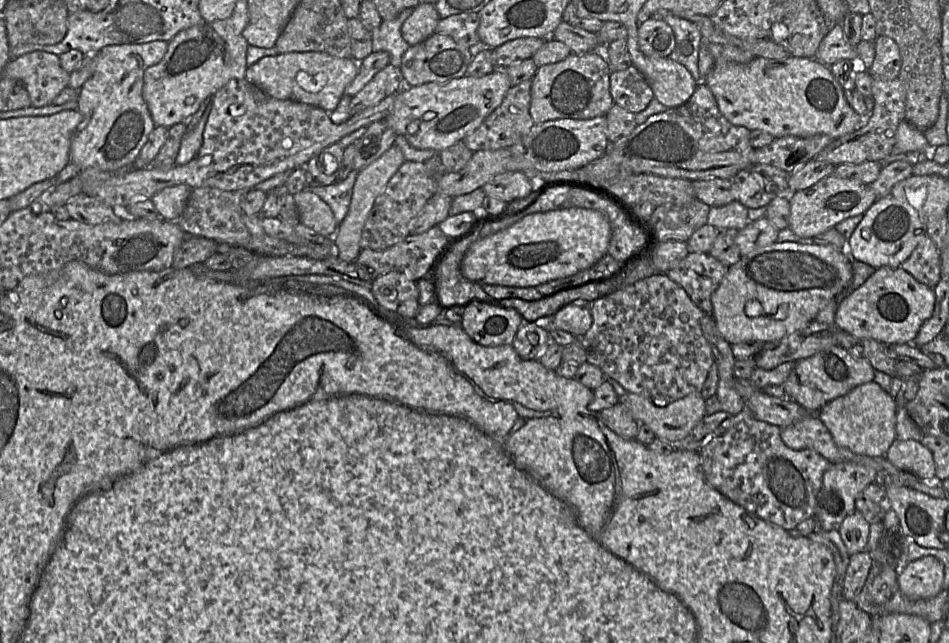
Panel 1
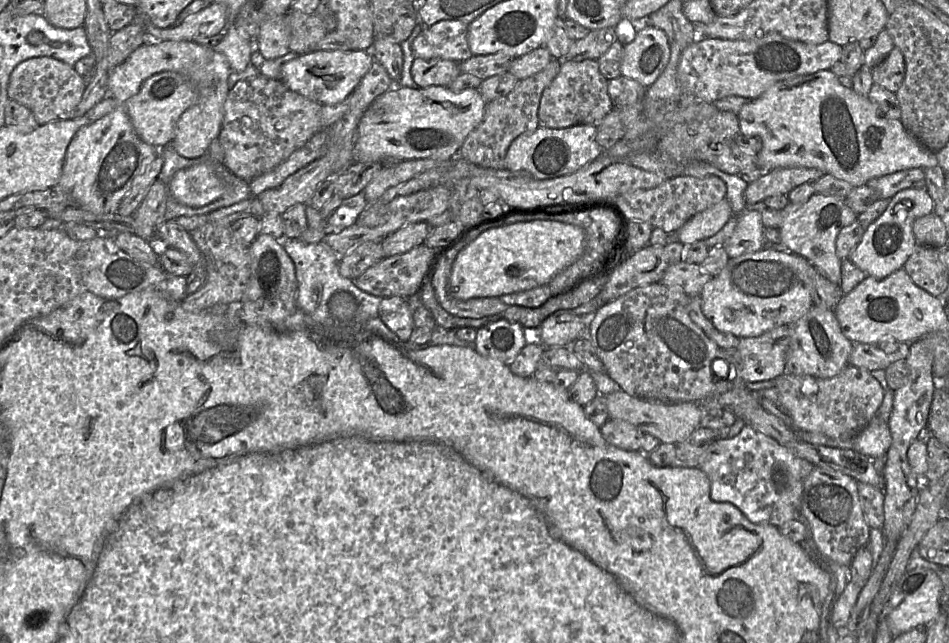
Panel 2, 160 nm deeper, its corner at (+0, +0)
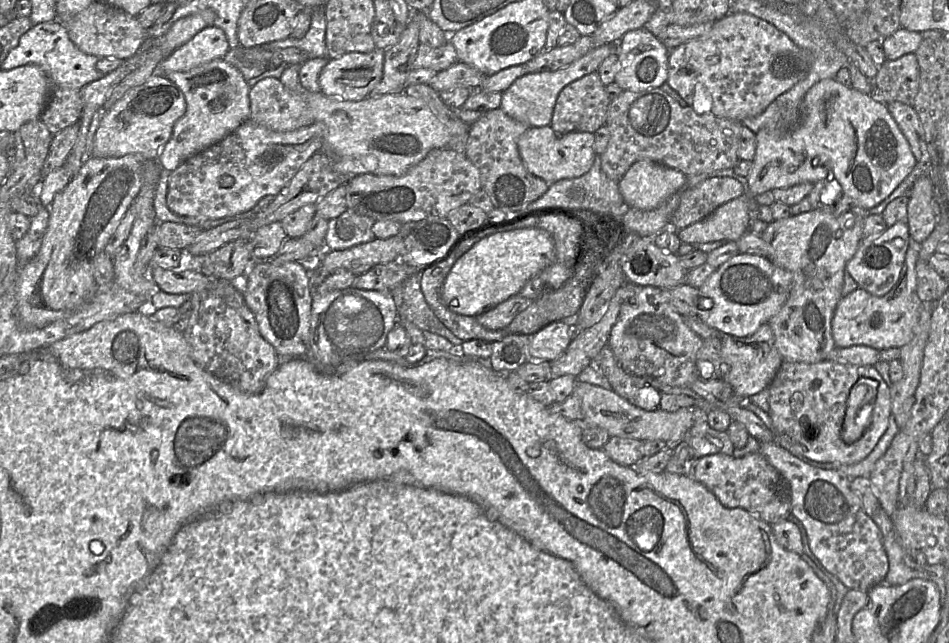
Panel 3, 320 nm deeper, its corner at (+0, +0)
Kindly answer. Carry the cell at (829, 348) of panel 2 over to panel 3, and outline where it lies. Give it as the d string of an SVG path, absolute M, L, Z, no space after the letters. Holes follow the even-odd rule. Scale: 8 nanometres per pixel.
M812 209L774 220L761 234L768 246L768 259L792 275L788 299L768 321L783 361L818 363L827 360L836 347L832 337L832 318L842 298L846 265L863 241L865 218L852 213L835 217L833 213Z

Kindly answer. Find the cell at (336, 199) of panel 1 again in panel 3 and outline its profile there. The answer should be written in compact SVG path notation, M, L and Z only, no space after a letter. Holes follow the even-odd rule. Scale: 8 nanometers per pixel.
M347 208L340 216L328 221L324 249L345 250L373 241L376 239L372 231L374 222L375 220Z

